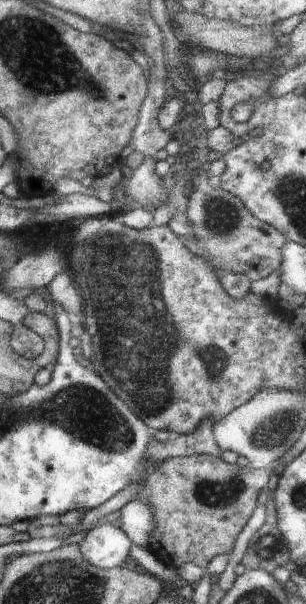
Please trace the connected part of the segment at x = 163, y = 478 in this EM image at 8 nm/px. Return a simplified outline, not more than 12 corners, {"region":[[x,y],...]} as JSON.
{"region":[[164,460],[137,494],[147,549],[206,569],[252,526],[272,469]]}

